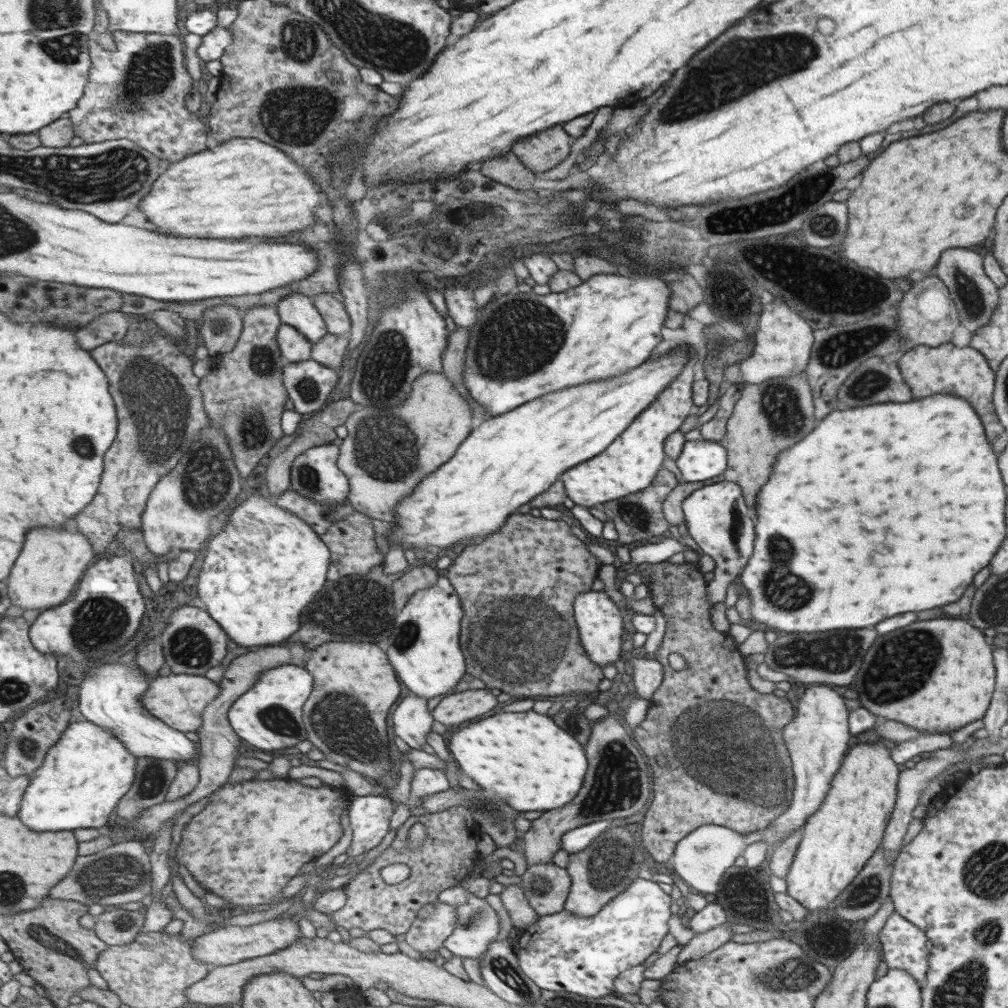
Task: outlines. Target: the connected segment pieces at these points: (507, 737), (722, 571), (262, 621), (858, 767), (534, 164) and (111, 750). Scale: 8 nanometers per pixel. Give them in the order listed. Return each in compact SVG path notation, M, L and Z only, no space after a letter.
M503 712L483 718L453 732L446 747L461 772L517 812L567 804L577 794L587 770L581 744L557 728L551 718L535 712Z
M722 480L709 486L702 485L682 501L682 513L689 536L695 541L701 554L707 554L714 562L714 578L707 583L706 588L709 604L723 601L726 586L735 581L735 576L741 568L745 568L753 552L757 534L753 534L753 522L749 520L741 491L741 487L734 482Z
M251 494L241 506L237 506L231 514L231 520L229 524L223 528L223 530L212 536L207 542L207 556L203 560L203 566L201 566L201 572L199 572L198 582L196 588L198 590L198 596L206 606L207 612L223 627L223 630L227 631L228 637L237 642L239 646L243 644L243 647L250 650L255 648L271 646L271 644L279 644L283 640L289 640L299 628L301 628L301 612L305 610L305 606L313 600L313 596L326 585L328 581L330 565L332 564L332 552L330 546L322 539L320 535L308 522L305 522L299 515L296 515L293 511L287 510L285 507L280 507L277 502L271 502L271 498L275 500L273 496L265 496L263 494Z
M879 739L873 743L857 743L847 752L823 802L802 827L802 837L795 849L787 874L784 876L785 889L793 900L807 910L827 910L830 903L849 887L857 873L864 868L869 857L879 848L883 841L884 829L889 823L897 801L895 782L897 782L897 766L889 758L887 743Z
M561 126L531 134L515 142L511 152L521 160L521 164L531 172L545 172L551 166L559 164L569 152L571 138L563 132Z
M83 720L72 722L62 737L49 749L44 765L31 776L31 785L27 788L22 809L18 812L23 822L31 830L39 832L59 832L59 830L77 830L78 828L101 828L107 824L111 814L116 812L121 802L136 780L138 758L128 746L111 730Z

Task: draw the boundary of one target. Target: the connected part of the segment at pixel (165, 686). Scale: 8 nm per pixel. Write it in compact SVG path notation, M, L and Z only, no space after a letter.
M163 673L159 678L152 680L151 687L142 696L141 702L151 714L177 730L197 733L202 728L203 713L220 692L222 692L220 684L206 676Z

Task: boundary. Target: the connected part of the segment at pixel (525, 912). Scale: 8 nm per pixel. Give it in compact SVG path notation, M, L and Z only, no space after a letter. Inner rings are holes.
M511 884L504 886L498 894L507 916L511 919L513 928L525 928L531 926L539 918L538 914L529 906L522 893L521 885Z

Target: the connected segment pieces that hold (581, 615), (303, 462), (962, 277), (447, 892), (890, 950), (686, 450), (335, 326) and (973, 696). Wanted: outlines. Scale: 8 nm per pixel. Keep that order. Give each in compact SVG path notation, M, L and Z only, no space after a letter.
M587 591L579 593L573 602L573 612L578 622L583 652L589 654L597 666L614 664L621 650L621 614L617 606L607 598L604 591Z
M331 443L306 450L301 456L295 459L294 465L292 466L291 490L323 504L347 502L349 482L347 475L341 472L339 468L339 457L340 446Z
M967 248L947 250L935 265L935 276L947 287L953 306L958 310L962 325L971 332L985 326L998 304L998 287L983 272L982 257Z
M459 885L449 887L439 893L441 902L450 904L457 911L457 921L455 921L455 929L443 941L443 948L446 948L452 955L460 956L461 958L476 958L483 956L490 942L495 941L497 931L499 931L498 917L489 907L484 899L475 898L469 894L464 888L459 888Z
M894 911L878 932L885 966L888 969L907 971L919 986L925 984L926 970L929 968L927 954L930 954L930 950L927 948L925 935Z
M705 440L684 442L674 460L682 479L690 483L719 476L726 470L725 449L717 442Z
M321 293L313 298L315 307L326 320L328 332L336 335L347 335L350 330L350 318L341 297Z
M935 618L925 622L913 622L905 628L891 630L889 634L875 638L873 646L863 656L863 662L855 674L855 692L860 707L869 710L875 717L897 720L923 732L953 732L973 720L982 720L983 714L986 714L989 698L994 694L993 664L991 646L985 644L981 630L973 628L965 620Z

